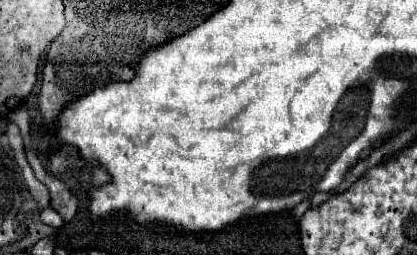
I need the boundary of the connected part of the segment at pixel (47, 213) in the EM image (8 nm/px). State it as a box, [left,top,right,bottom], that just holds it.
[38,208,64,228]

